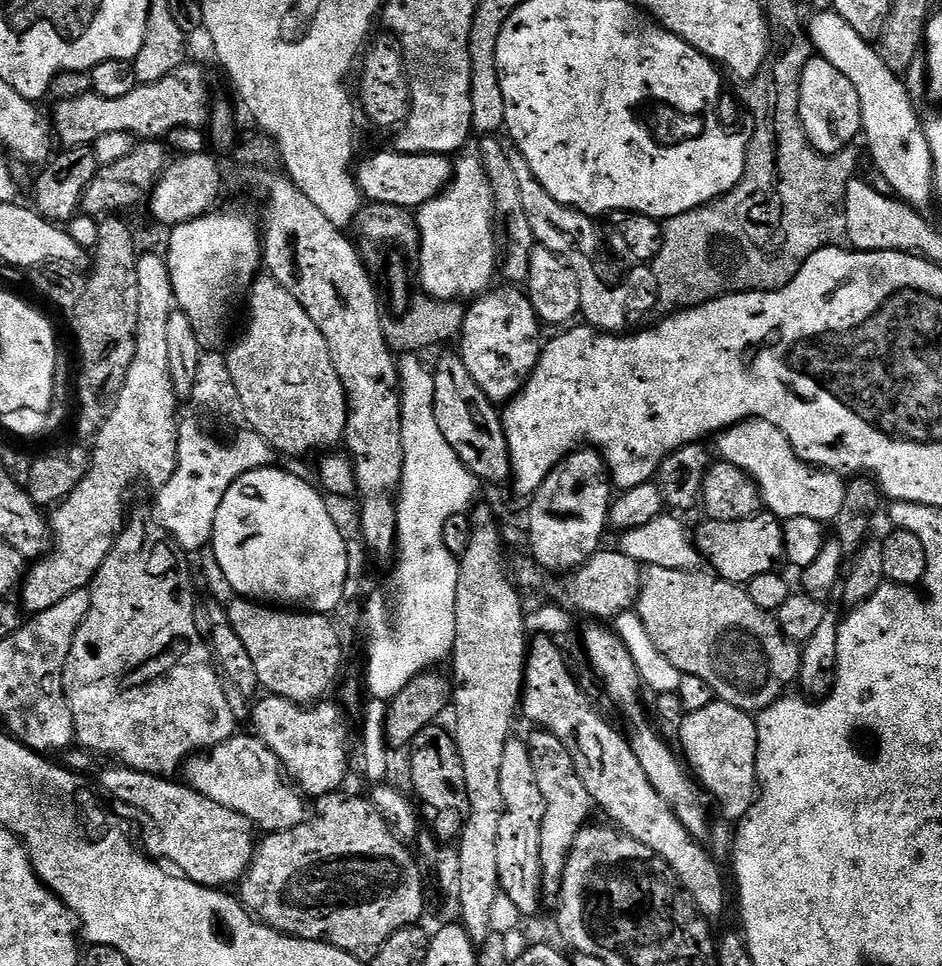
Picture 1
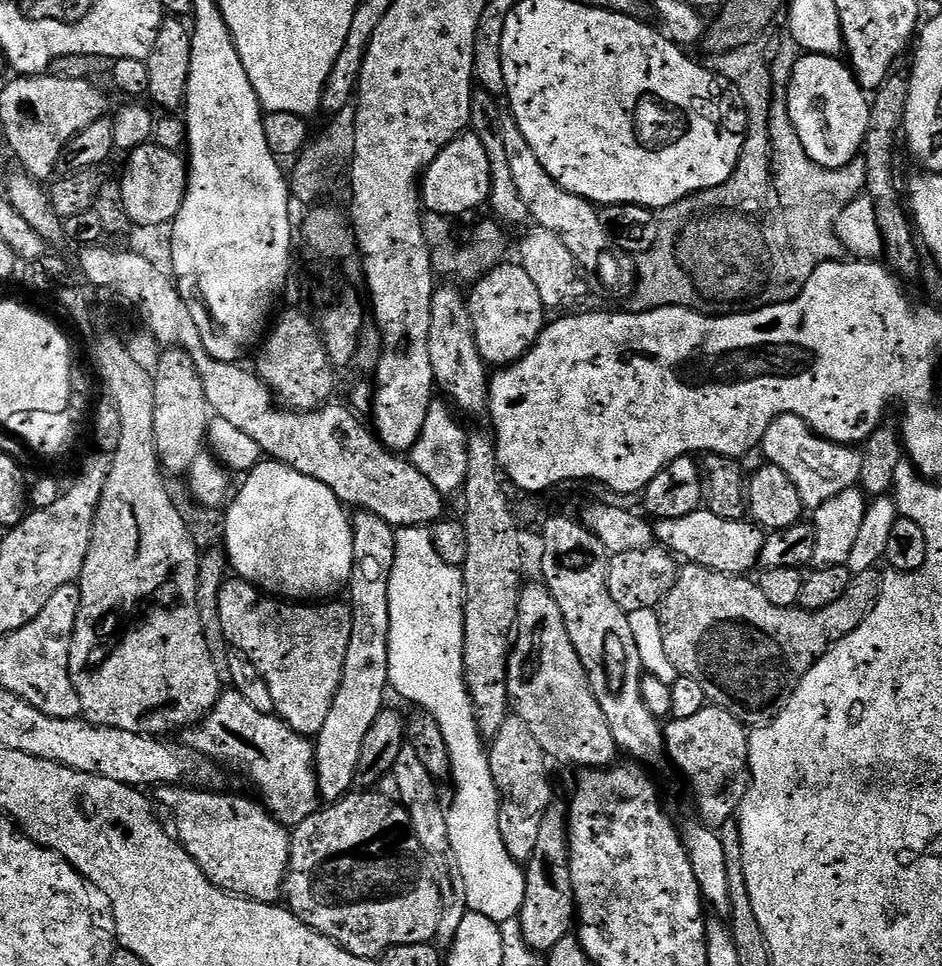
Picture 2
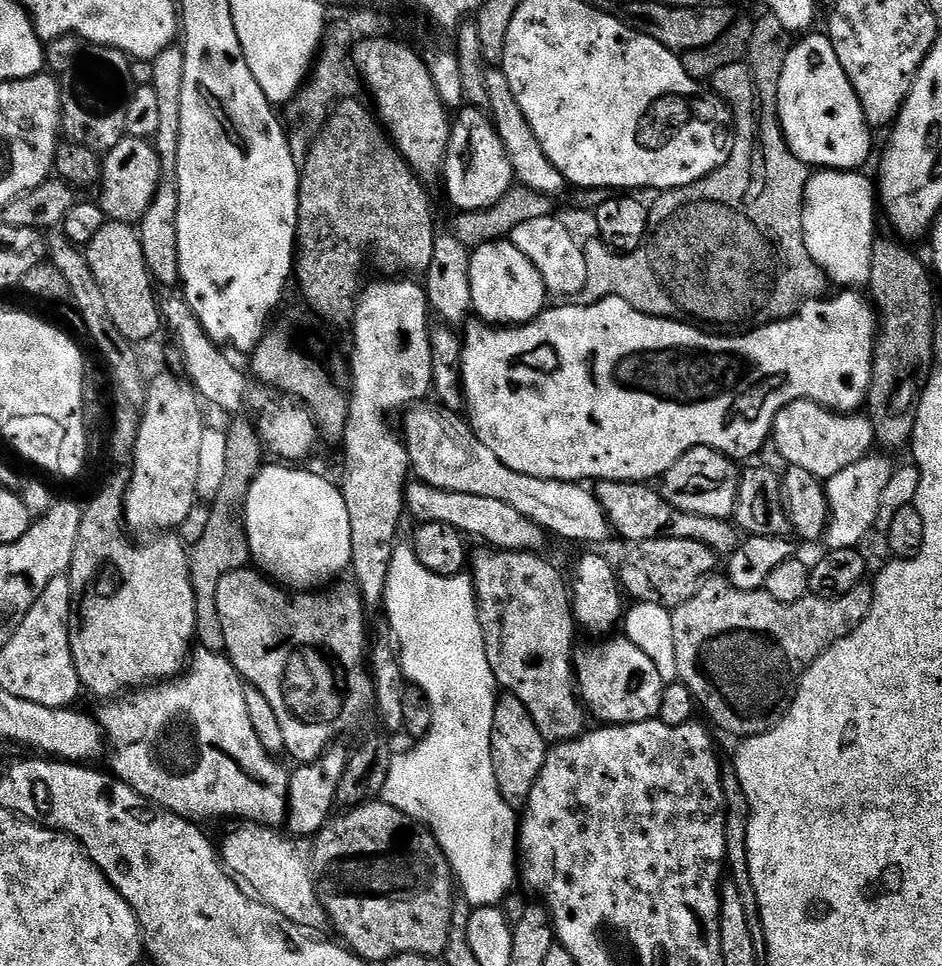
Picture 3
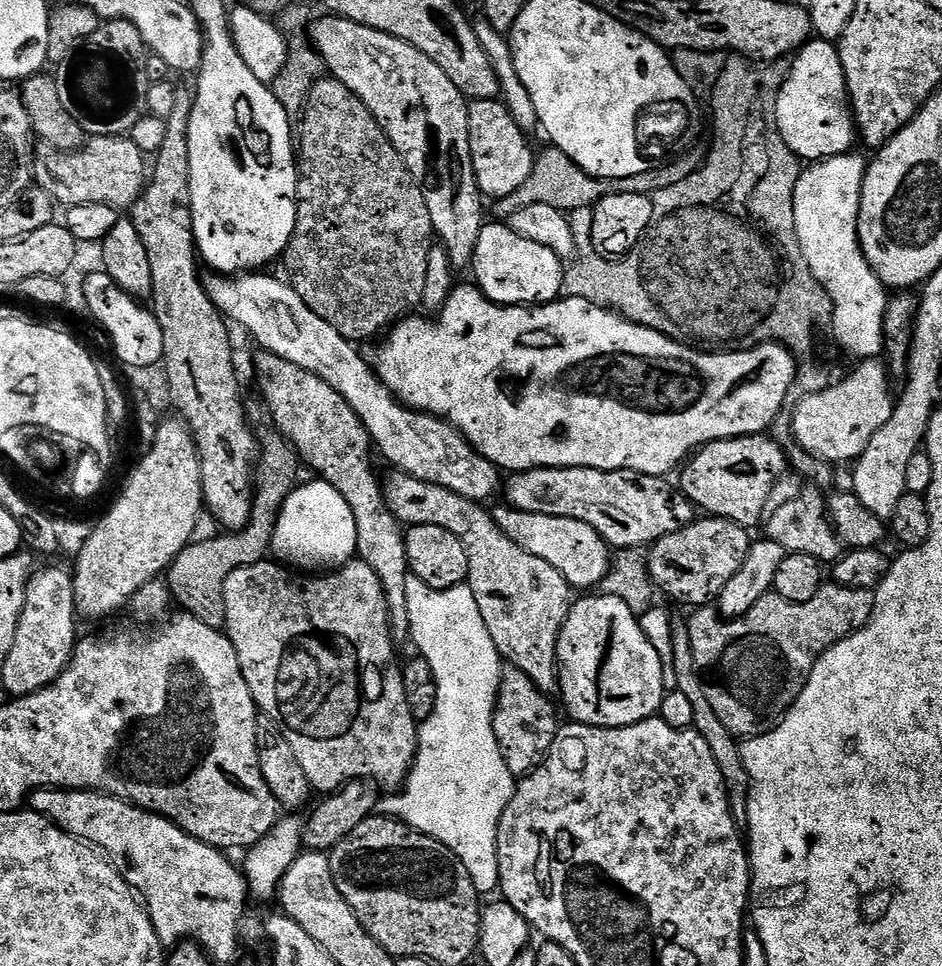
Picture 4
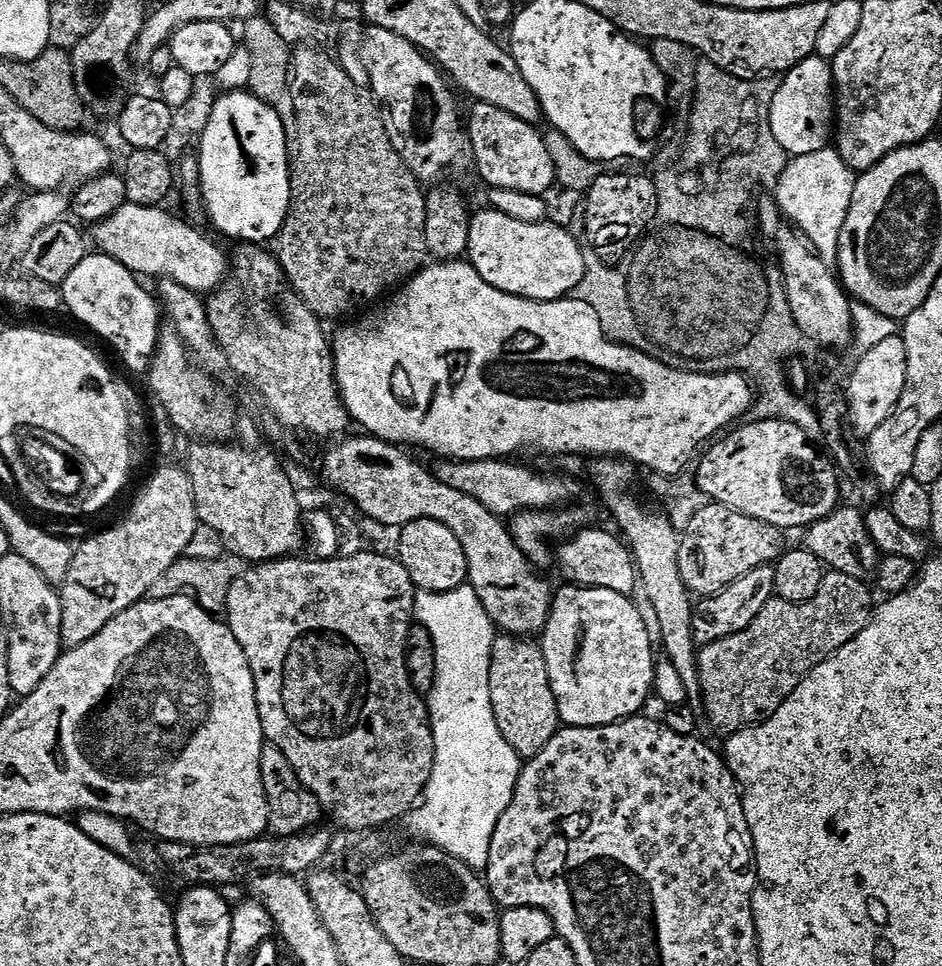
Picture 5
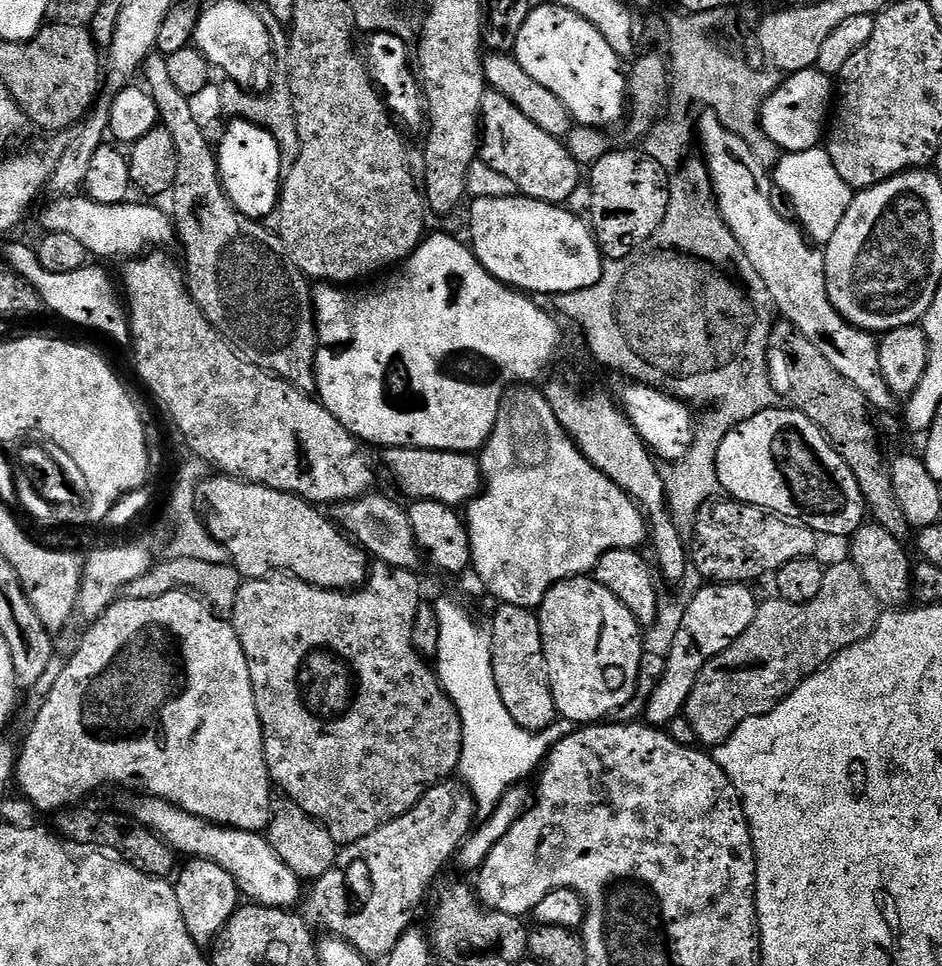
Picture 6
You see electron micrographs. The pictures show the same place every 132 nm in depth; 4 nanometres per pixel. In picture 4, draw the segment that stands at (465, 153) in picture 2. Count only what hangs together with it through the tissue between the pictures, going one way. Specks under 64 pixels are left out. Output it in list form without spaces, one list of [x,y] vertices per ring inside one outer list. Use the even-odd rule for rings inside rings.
[[[499,99],[474,100],[468,104],[466,156],[472,165],[477,189],[485,197],[499,198],[514,194],[514,190],[530,178],[534,151],[524,136],[527,136],[525,131],[516,125],[507,106]]]

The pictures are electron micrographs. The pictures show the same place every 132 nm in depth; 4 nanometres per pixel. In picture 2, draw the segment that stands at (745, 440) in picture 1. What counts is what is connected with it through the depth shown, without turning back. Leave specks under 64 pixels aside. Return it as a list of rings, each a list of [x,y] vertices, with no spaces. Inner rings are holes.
[[[777,416],[766,430],[762,441],[763,459],[778,466],[794,482],[794,486],[805,509],[815,510],[822,502],[830,502],[847,488],[857,487],[862,474],[862,458],[855,447],[847,444],[836,444],[833,440],[824,440],[816,435],[797,416]]]

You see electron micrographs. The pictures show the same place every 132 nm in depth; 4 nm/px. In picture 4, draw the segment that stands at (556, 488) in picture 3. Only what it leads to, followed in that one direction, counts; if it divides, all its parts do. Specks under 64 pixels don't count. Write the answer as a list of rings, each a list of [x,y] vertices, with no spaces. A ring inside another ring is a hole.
[[[212,274],[203,281],[205,291],[212,299],[214,307],[220,311],[221,316],[227,318],[233,325],[241,324],[254,339],[260,343],[259,347],[263,351],[274,354],[286,362],[294,362],[302,370],[310,370],[310,374],[318,374],[322,382],[326,382],[358,414],[362,426],[366,426],[375,451],[381,452],[393,465],[397,472],[405,472],[422,482],[430,482],[434,486],[442,486],[446,490],[452,490],[454,494],[460,494],[467,500],[477,502],[487,501],[487,496],[497,495],[502,484],[502,476],[495,464],[492,464],[482,454],[478,454],[472,449],[472,444],[458,431],[453,424],[447,420],[441,420],[438,416],[433,416],[431,412],[419,412],[413,408],[407,408],[393,396],[388,388],[381,384],[373,372],[367,359],[360,357],[360,352],[353,341],[342,338],[330,322],[322,322],[302,298],[293,290],[291,283],[279,280],[276,276],[264,276],[268,274]]]

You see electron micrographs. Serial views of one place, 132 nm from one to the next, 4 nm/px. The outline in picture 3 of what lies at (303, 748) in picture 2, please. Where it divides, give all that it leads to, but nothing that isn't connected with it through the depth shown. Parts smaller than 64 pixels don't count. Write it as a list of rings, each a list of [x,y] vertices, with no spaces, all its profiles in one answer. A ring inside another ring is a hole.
[[[201,646],[191,653],[186,668],[187,670],[181,672],[179,676],[167,682],[157,682],[151,686],[138,688],[101,703],[104,705],[100,708],[98,719],[100,729],[104,731],[106,737],[107,747],[109,749],[112,747],[112,753],[108,756],[109,762],[112,763],[111,775],[126,786],[130,786],[138,794],[142,794],[142,798],[146,798],[151,804],[157,804],[159,808],[168,808],[193,822],[224,820],[227,816],[233,816],[233,821],[236,822],[267,824],[270,828],[279,829],[288,819],[288,777],[290,772],[289,769],[284,769],[276,761],[279,759],[275,755],[265,750],[262,742],[258,742],[258,734],[254,734],[254,726],[250,722],[250,710],[246,710],[246,694],[244,693],[246,681],[244,677],[230,666],[227,655],[211,652]]]

